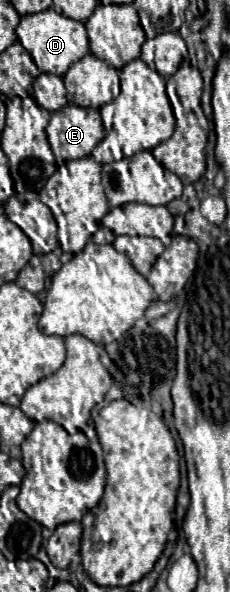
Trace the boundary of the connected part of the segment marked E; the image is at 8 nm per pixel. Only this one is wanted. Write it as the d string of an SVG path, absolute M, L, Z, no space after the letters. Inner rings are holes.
M74 103L64 107L64 111L52 113L46 133L58 161L88 157L104 139L100 111L76 107Z

